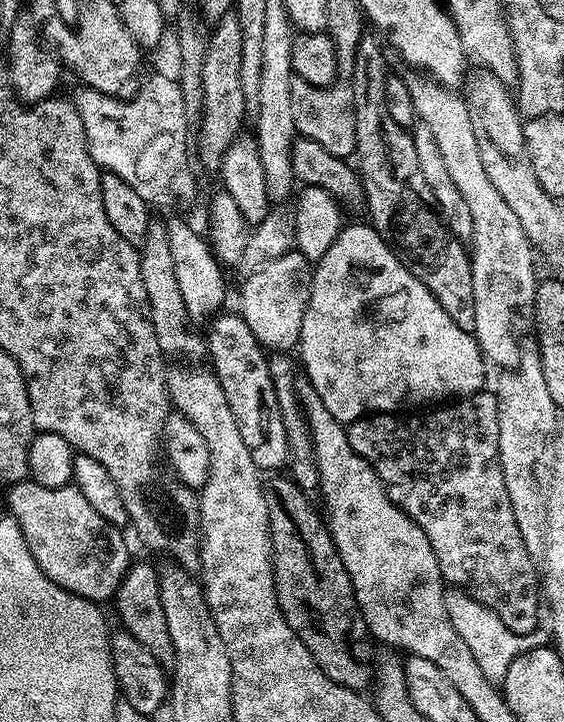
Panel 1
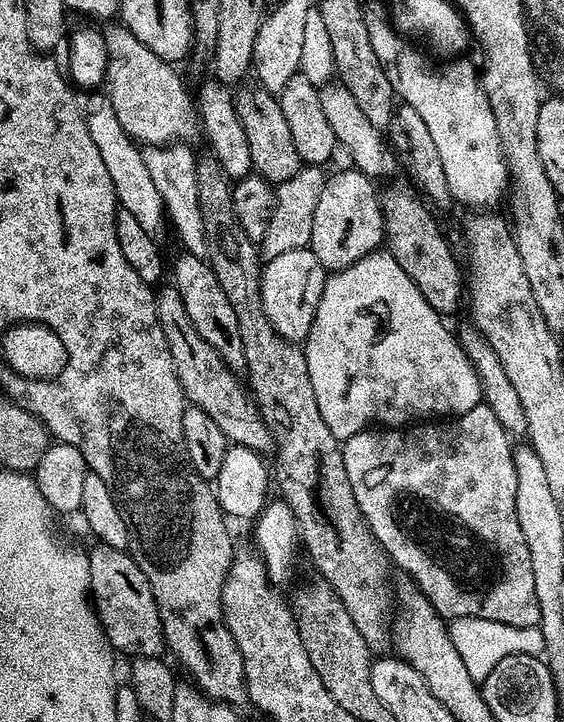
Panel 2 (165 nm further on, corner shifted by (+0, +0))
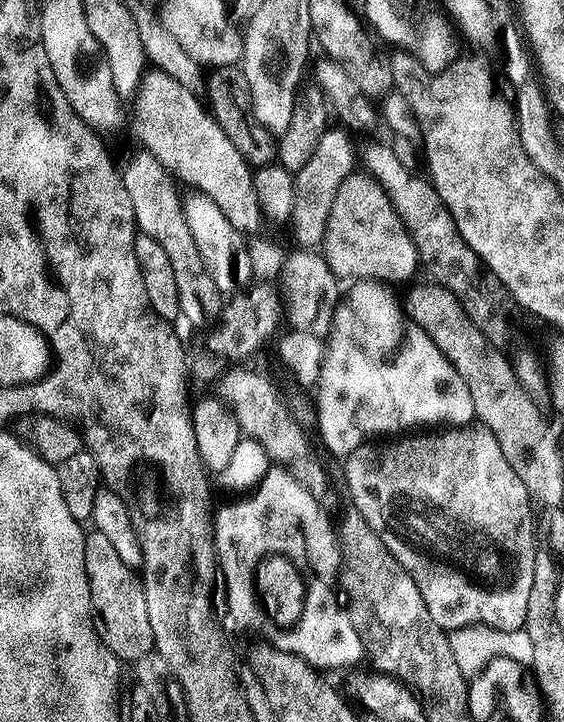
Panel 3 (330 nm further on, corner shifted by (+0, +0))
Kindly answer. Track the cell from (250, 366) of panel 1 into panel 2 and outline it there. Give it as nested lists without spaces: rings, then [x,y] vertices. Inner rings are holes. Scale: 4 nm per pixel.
[[[186,251],[179,253],[176,265],[171,265],[170,274],[174,279],[174,287],[182,294],[182,302],[186,302],[186,314],[190,314],[190,322],[194,322],[194,330],[218,350],[222,362],[232,372],[243,373],[246,369],[246,350],[242,350],[242,337],[238,331],[238,318],[234,315],[234,309],[226,298],[226,293],[218,283],[214,270],[208,265],[207,259],[195,256]]]

